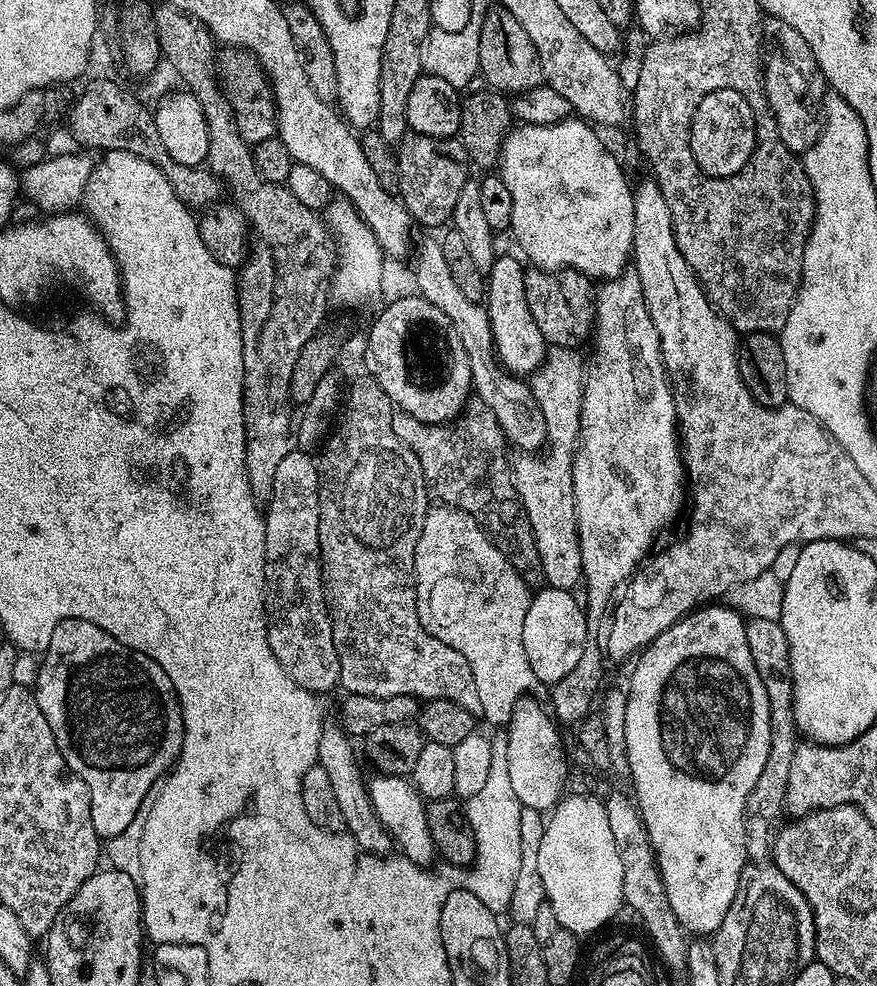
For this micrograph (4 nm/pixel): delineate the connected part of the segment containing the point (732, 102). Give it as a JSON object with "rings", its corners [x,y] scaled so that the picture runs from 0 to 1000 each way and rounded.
{"rings":[[[814,91],[800,99],[788,121],[787,150],[788,158],[808,180],[835,182],[848,170],[861,150],[861,120],[844,92]]]}

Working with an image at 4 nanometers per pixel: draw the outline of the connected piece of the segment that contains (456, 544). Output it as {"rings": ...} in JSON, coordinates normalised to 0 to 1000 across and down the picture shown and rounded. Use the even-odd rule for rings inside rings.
{"rings":[[[497,513],[489,518],[477,546],[472,574],[474,614],[481,635],[499,647],[499,651],[518,655],[518,659],[536,671],[540,696],[545,696],[550,730],[552,726],[554,733],[566,734],[561,736],[577,736],[583,732],[587,714],[599,704],[605,703],[607,694],[612,693],[609,680],[604,680],[604,671],[600,671],[600,655],[595,655],[595,631],[600,631],[600,619],[604,619],[608,606],[601,590],[591,578],[586,578],[586,574],[582,574],[578,564],[561,551],[560,544],[548,537],[542,523],[510,513]],[[543,556],[552,556],[547,564],[556,564],[556,568],[538,568],[538,564],[543,564]]]}

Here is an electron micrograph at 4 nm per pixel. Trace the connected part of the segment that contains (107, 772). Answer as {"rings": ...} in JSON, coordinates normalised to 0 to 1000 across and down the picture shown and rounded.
{"rings":[[[72,629],[57,643],[57,651],[54,657],[49,658],[49,665],[50,670],[46,673],[46,683],[41,686],[41,694],[39,693],[43,716],[48,720],[48,724],[52,724],[52,732],[57,732],[57,740],[62,740],[66,761],[74,773],[78,774],[79,781],[92,787],[103,801],[103,813],[105,814],[103,830],[107,834],[107,842],[115,850],[139,846],[139,842],[144,842],[144,838],[148,838],[148,834],[153,834],[153,830],[160,825],[160,818],[164,815],[166,805],[184,794],[185,788],[205,767],[210,752],[210,729],[205,723],[205,713],[201,707],[198,696],[194,692],[189,680],[185,680],[185,675],[180,675],[180,671],[176,671],[176,667],[171,667],[165,661],[145,657],[143,653],[135,651],[135,647],[121,643],[121,639],[116,639],[116,635],[107,635],[107,631]]]}

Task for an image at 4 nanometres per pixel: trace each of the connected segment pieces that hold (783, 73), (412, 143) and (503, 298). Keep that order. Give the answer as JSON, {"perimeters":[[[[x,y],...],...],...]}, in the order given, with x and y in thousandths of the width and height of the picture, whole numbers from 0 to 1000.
{"perimeters":[[[[877,19],[871,26],[873,38],[873,60],[871,66],[871,94],[880,113],[880,119],[887,124],[892,144],[901,153],[914,156],[928,148],[935,139],[937,129],[937,111],[942,96],[940,77],[928,59],[928,51],[919,47],[919,39],[896,26],[896,22]]],[[[473,136],[462,137],[454,147],[452,160],[456,169],[456,189],[454,192],[455,202],[460,203],[463,213],[470,218],[475,228],[485,227],[488,231],[497,231],[501,227],[510,228],[518,217],[518,209],[522,205],[522,196],[527,189],[536,181],[536,163],[534,154],[523,141],[501,142],[489,138]]],[[[584,258],[567,259],[566,265],[554,278],[554,311],[563,341],[564,358],[579,377],[594,383],[605,382],[620,366],[627,350],[618,343],[609,318],[600,306],[599,269],[584,261]]]]}

